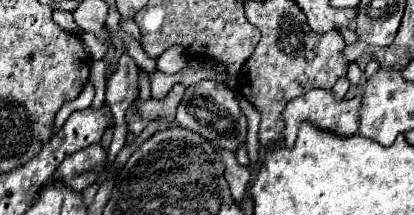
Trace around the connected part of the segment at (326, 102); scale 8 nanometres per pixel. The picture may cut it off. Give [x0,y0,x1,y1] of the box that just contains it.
[284,89,360,147]

